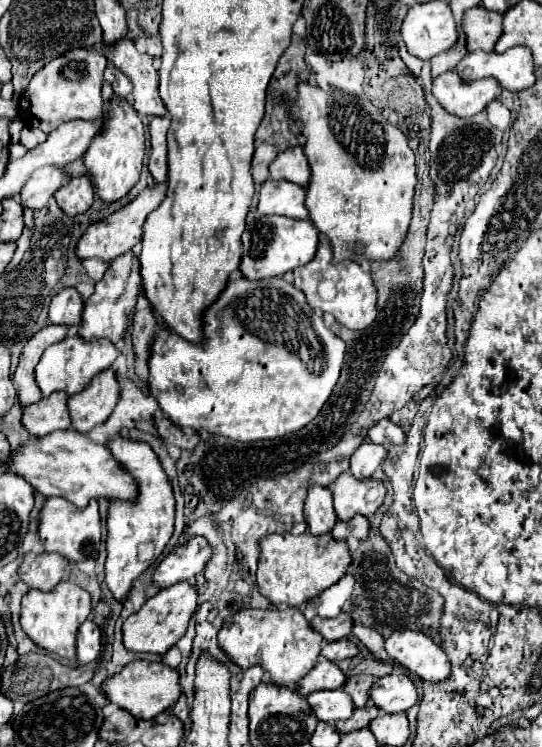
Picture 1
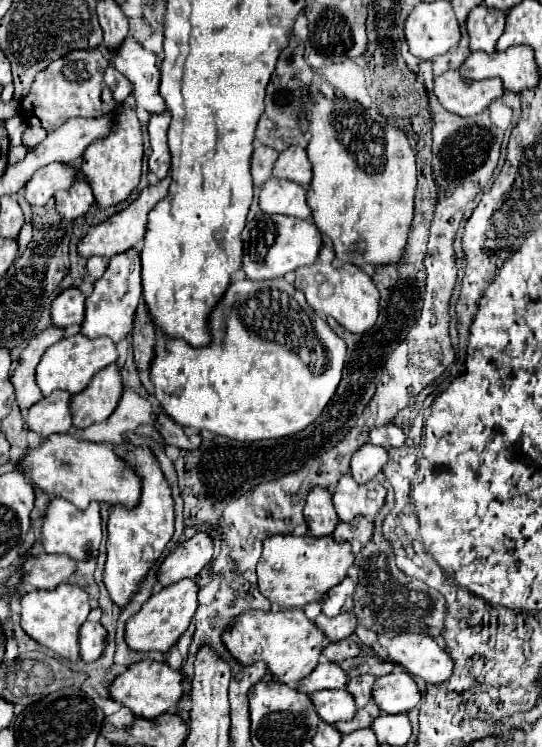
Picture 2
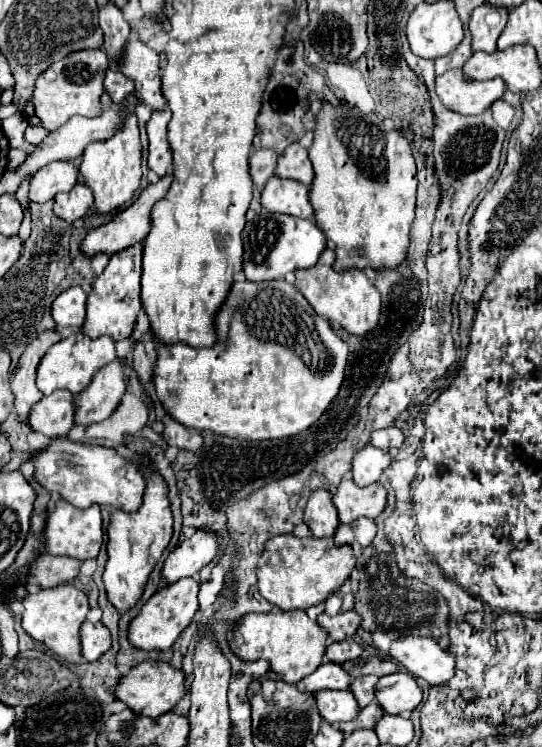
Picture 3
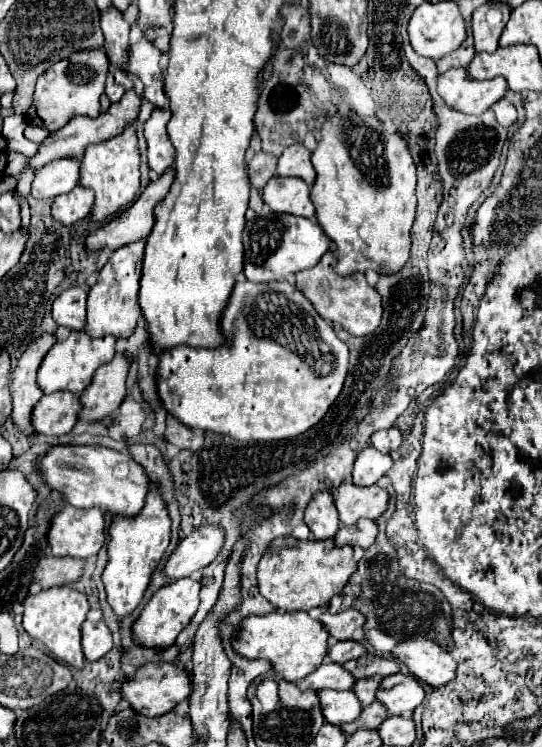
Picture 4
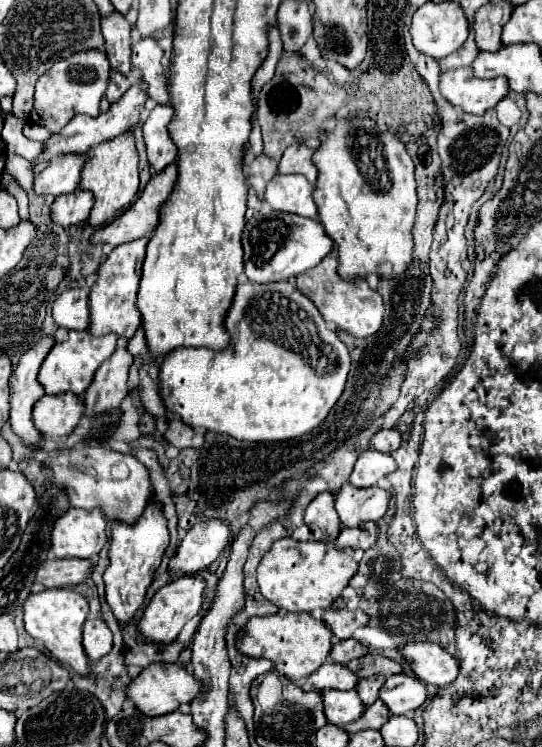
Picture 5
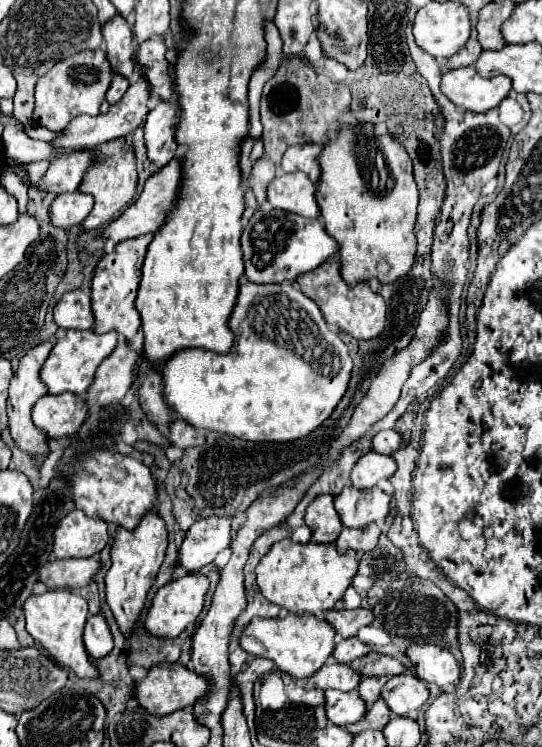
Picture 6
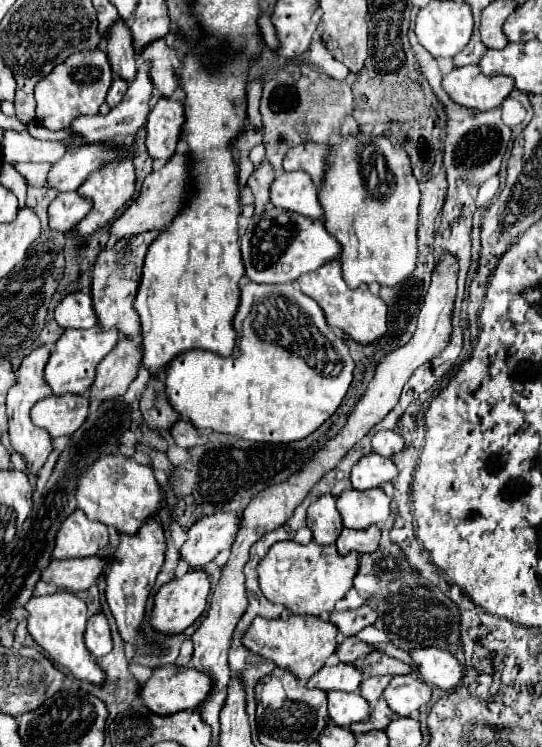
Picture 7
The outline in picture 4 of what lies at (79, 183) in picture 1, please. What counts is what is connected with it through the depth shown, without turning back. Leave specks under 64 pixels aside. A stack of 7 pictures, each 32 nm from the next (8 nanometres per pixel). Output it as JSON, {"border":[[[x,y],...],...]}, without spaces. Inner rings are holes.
{"border":[[[76,186],[72,192],[68,194],[60,194],[54,198],[54,204],[52,204],[52,216],[66,224],[66,226],[72,226],[74,222],[86,218],[90,214],[94,206],[94,194],[92,190],[84,188],[84,186]]]}

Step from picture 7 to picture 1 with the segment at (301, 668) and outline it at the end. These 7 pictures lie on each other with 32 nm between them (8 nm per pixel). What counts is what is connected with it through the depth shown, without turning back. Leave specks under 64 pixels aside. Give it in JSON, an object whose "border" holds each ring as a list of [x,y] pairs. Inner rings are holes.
{"border":[[[266,608],[266,610],[240,610],[236,614],[232,614],[230,618],[224,620],[224,626],[218,632],[218,646],[228,654],[230,662],[236,662],[240,668],[252,668],[252,666],[262,666],[264,668],[264,682],[272,682],[278,686],[296,686],[298,680],[308,674],[308,670],[312,670],[312,666],[316,664],[316,658],[320,654],[322,648],[322,636],[318,632],[314,632],[308,624],[308,620],[304,618],[304,614],[298,608],[284,608],[284,610],[276,610],[276,608]]]}

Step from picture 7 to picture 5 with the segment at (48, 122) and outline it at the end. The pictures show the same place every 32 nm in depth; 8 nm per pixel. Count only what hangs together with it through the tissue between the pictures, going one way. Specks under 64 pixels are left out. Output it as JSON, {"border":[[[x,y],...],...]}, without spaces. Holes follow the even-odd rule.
{"border":[[[84,50],[80,54],[72,54],[72,58],[56,62],[36,82],[34,110],[42,118],[42,124],[50,132],[60,132],[76,114],[98,116],[100,100],[108,86],[108,74],[110,74],[110,64],[104,50]]]}

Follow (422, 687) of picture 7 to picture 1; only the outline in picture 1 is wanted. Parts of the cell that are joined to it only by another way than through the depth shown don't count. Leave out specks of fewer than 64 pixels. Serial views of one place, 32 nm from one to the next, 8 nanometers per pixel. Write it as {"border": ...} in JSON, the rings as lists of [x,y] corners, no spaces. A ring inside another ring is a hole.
{"border":[[[388,674],[378,678],[370,688],[370,700],[384,712],[396,714],[406,712],[418,702],[416,688],[412,680],[404,674]]]}

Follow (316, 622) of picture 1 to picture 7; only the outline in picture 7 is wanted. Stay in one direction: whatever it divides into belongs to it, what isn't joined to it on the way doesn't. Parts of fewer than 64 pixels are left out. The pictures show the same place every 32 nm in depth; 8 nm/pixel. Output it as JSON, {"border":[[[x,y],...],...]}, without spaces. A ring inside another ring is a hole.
{"border":[[[360,606],[356,610],[344,610],[344,612],[338,612],[334,610],[330,614],[330,622],[338,628],[338,632],[342,636],[356,636],[362,628],[374,624],[378,618],[378,614],[370,608],[370,606]]]}

